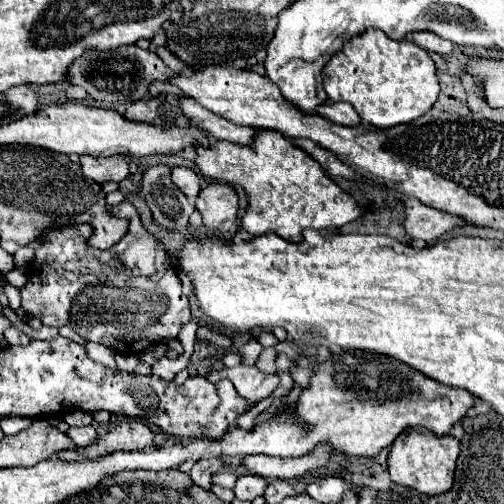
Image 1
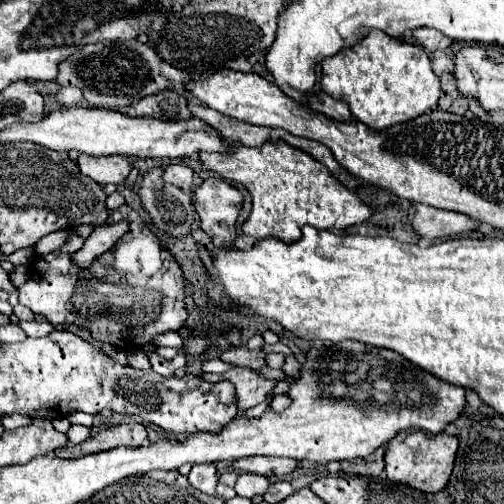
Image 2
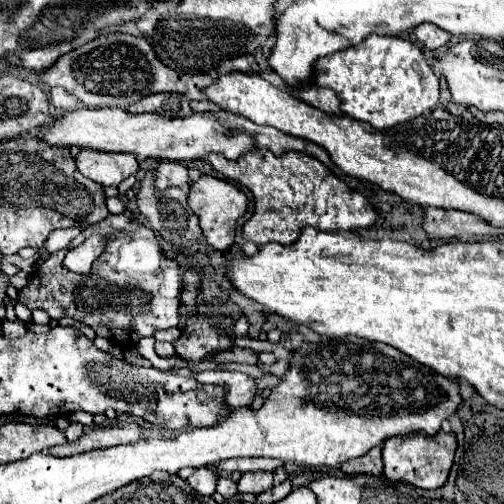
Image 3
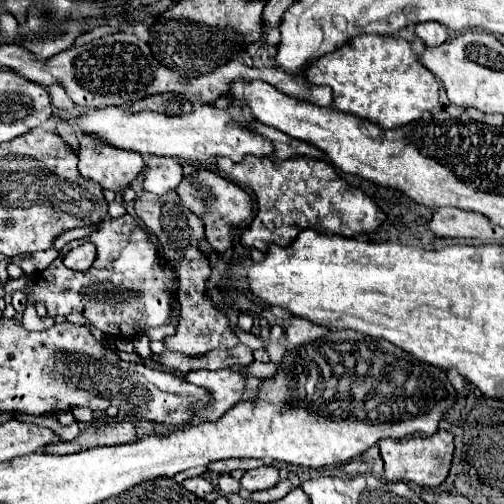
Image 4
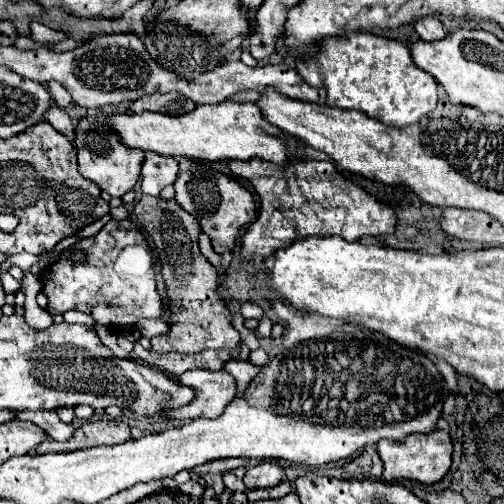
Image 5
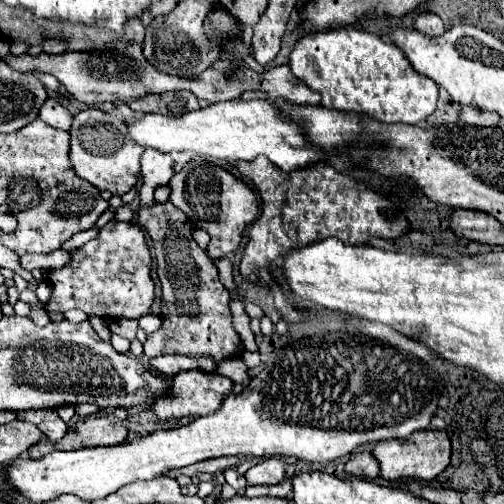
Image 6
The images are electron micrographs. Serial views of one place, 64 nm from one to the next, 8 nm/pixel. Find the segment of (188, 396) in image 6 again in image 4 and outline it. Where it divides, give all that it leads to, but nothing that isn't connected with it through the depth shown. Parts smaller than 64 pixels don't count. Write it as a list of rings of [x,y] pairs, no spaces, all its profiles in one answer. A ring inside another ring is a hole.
[[[230,368],[222,370],[192,370],[186,374],[186,380],[192,384],[204,386],[212,392],[212,406],[200,410],[200,420],[218,420],[228,408],[236,406],[242,400],[246,390],[246,378]]]

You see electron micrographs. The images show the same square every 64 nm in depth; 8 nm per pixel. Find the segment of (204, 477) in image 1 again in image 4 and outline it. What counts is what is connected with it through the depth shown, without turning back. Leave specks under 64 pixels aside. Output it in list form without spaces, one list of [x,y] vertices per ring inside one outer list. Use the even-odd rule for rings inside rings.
[[[194,476],[194,478],[188,478],[186,480],[186,488],[190,492],[194,492],[196,496],[204,498],[206,494],[210,494],[214,490],[214,484],[210,480],[206,480],[204,476]]]

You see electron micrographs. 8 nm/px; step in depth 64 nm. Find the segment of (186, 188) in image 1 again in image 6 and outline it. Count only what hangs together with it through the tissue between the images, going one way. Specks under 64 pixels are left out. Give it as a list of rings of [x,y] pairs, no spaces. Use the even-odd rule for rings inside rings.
[[[146,148],[142,154],[142,188],[140,200],[146,204],[154,202],[154,190],[166,186],[174,176],[174,160],[170,154],[162,154],[154,148]]]

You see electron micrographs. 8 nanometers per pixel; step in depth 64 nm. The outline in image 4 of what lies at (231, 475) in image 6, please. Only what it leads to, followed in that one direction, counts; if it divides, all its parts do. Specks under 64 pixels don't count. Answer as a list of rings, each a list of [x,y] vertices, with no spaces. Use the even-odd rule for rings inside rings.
[[[222,474],[220,480],[218,480],[218,488],[222,490],[224,496],[228,494],[236,494],[240,490],[240,482],[236,478],[232,478],[230,474]]]

